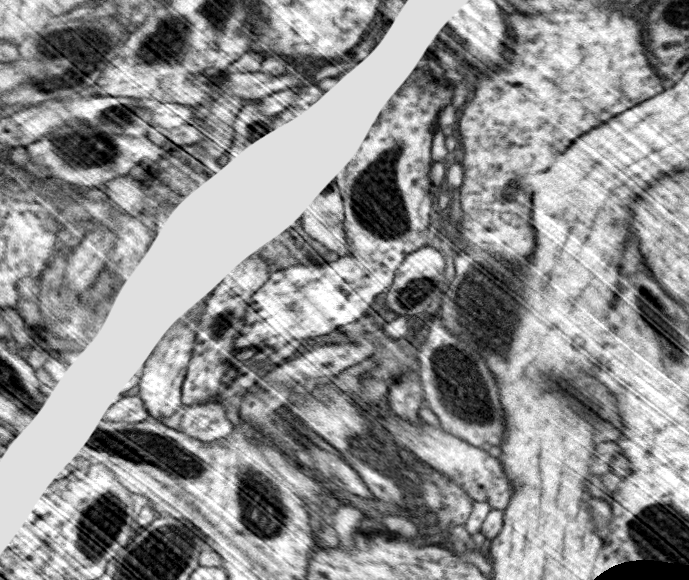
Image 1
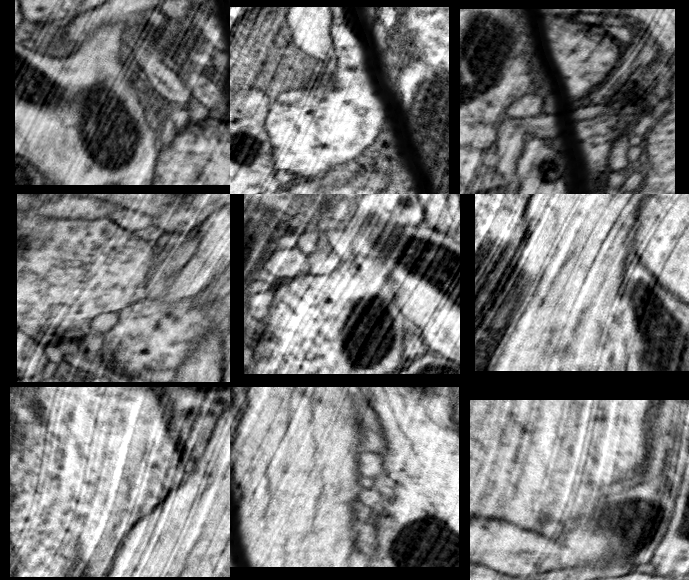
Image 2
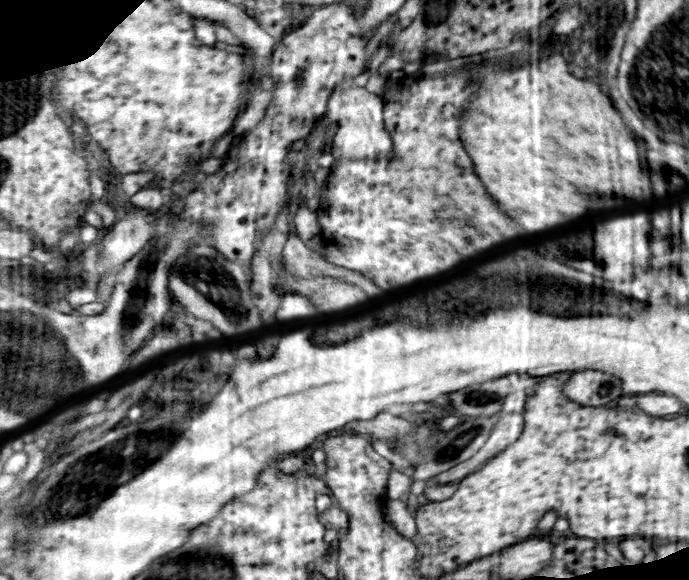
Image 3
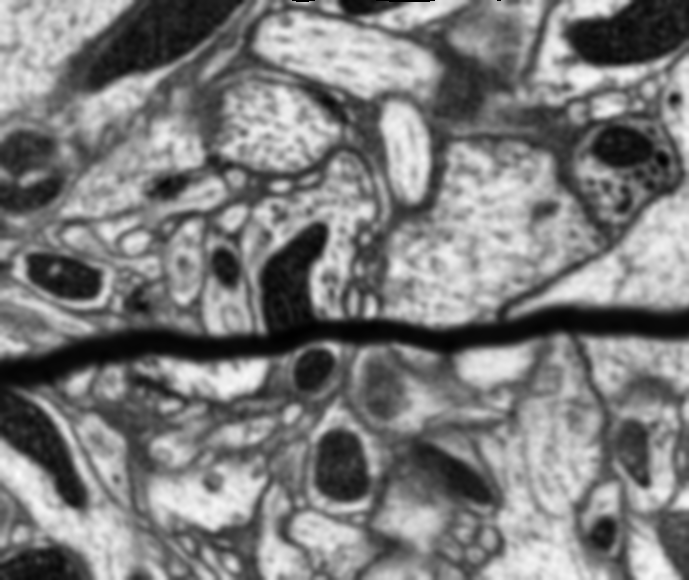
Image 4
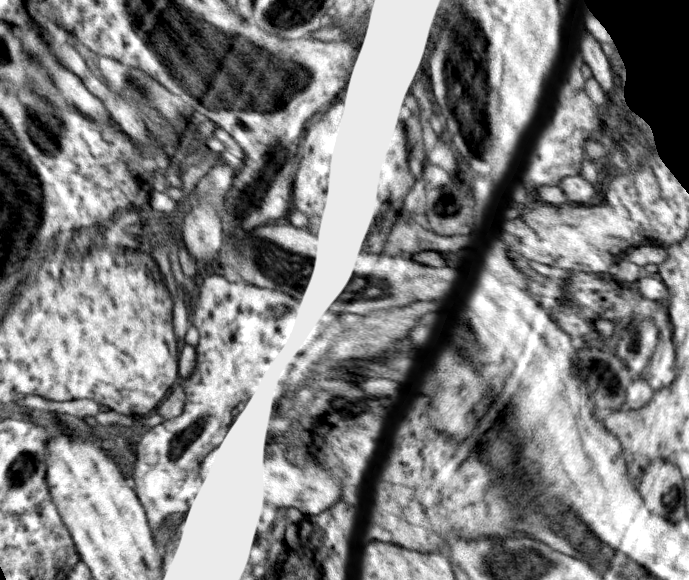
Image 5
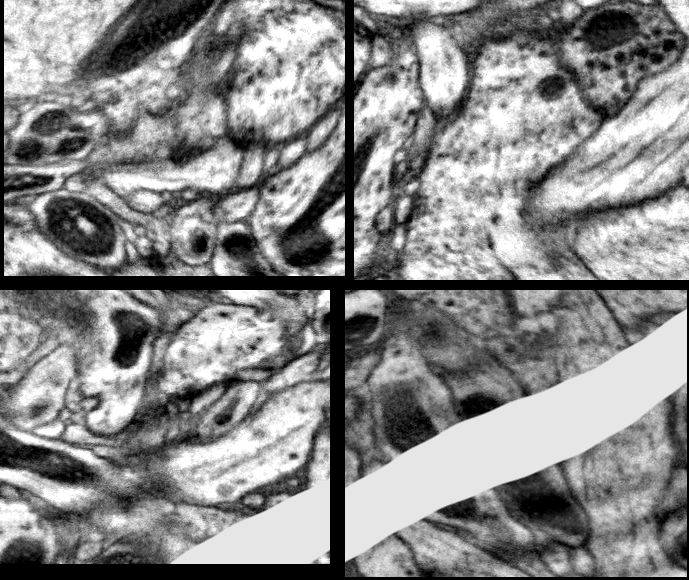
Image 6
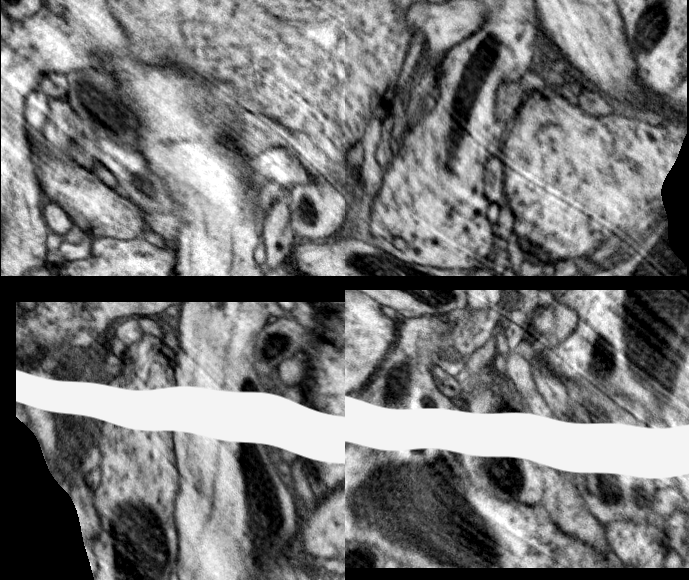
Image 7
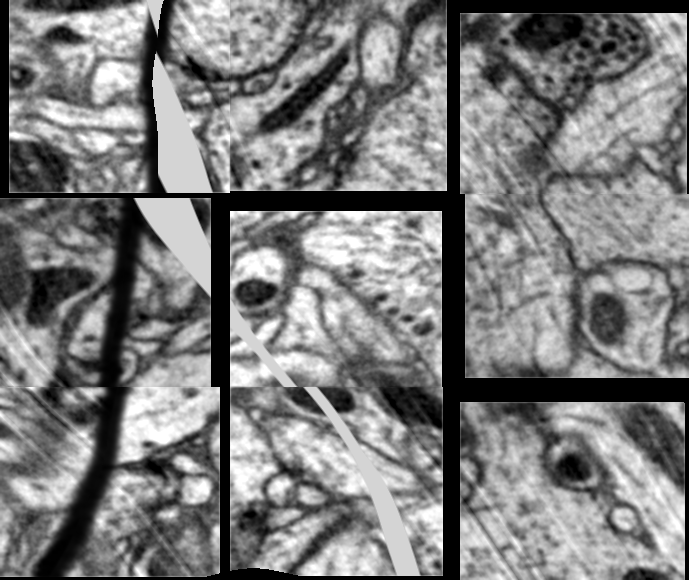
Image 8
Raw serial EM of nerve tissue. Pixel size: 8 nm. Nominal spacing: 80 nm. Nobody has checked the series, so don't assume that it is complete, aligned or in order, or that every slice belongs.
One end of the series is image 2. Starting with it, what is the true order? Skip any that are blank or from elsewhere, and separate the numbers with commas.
2, 1, 4, 6, 8, 7, 5, 3

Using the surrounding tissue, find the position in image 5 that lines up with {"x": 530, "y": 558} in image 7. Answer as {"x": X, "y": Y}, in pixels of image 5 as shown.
{"x": 103, "y": 0}

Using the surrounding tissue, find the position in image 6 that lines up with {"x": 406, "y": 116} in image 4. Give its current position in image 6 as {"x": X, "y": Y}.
{"x": 431, "y": 21}

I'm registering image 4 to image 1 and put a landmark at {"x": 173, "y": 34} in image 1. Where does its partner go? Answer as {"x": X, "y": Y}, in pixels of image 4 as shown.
{"x": 145, "y": 145}

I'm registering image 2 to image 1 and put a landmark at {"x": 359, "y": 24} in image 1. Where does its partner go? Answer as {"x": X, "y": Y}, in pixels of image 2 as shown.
{"x": 589, "y": 75}

